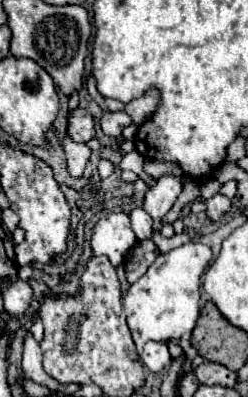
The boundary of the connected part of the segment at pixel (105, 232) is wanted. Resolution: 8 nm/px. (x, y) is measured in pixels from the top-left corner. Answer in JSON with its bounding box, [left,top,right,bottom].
[91,211,137,267]

